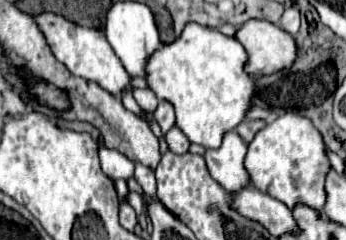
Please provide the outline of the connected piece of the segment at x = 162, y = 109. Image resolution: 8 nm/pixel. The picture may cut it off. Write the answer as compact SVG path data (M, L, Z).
M161 100L161 102L159 102L157 110L153 112L153 118L155 118L155 122L159 124L161 132L167 132L167 130L171 130L171 128L175 126L175 114L173 114L173 106L171 106L169 102L165 102L165 100Z

